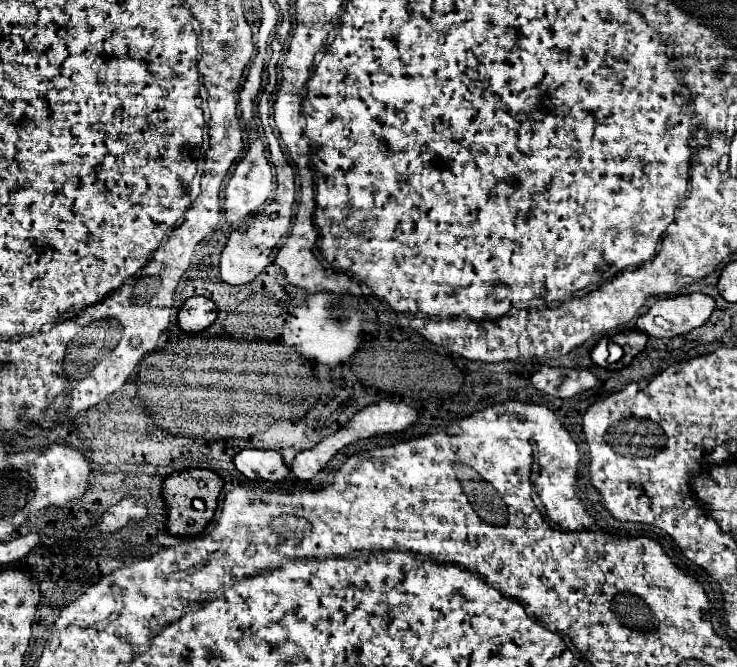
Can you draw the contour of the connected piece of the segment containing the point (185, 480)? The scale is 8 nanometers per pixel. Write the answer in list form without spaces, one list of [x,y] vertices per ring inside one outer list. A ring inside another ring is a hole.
[[[184,469],[170,473],[162,483],[162,497],[166,503],[166,531],[178,537],[194,537],[202,533],[216,511],[216,499],[220,495],[222,485],[224,479],[210,469]],[[194,499],[202,499],[206,503],[206,511],[196,511],[192,507]]]

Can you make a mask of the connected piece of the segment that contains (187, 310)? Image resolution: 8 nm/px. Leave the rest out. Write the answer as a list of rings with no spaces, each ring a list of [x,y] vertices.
[[[190,297],[178,313],[178,327],[184,333],[200,333],[216,319],[216,305],[206,297]]]

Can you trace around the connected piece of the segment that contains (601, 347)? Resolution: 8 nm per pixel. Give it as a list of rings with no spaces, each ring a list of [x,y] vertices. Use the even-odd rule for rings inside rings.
[[[600,339],[600,341],[596,343],[596,347],[594,347],[592,353],[590,353],[590,359],[592,359],[594,365],[598,365],[598,367],[602,367],[602,369],[608,369],[608,363],[606,363],[606,359],[608,359],[606,339]]]

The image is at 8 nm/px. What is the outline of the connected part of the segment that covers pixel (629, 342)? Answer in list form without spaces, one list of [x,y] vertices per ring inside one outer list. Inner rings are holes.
[[[626,331],[626,333],[618,333],[612,337],[614,343],[620,343],[620,347],[624,349],[624,357],[620,359],[620,369],[630,365],[630,361],[642,353],[642,349],[646,347],[648,337],[642,331]]]

